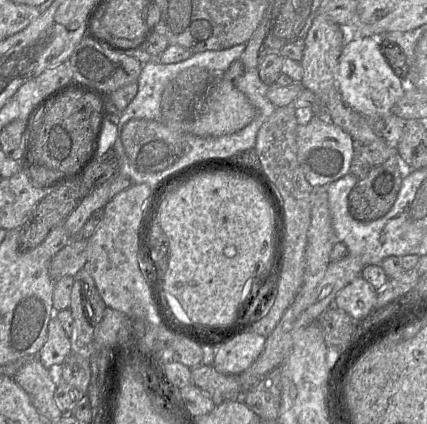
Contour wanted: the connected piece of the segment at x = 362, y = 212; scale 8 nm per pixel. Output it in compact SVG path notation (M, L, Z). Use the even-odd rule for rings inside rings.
M387 159L381 165L372 166L366 177L358 180L349 193L349 211L352 217L361 222L370 222L385 216L396 201L402 180L397 159Z

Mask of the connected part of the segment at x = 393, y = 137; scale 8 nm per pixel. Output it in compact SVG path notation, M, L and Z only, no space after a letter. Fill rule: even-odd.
M346 36L346 42L339 57L336 87L342 99L356 112L366 118L380 118L385 121L381 135L390 147L396 147L403 132L406 119L391 113L391 108L401 99L407 89L405 80L400 80L381 52L378 37Z

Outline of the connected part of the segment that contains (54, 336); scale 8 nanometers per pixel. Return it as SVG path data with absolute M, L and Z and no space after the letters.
M55 313L48 324L48 333L43 347L37 354L37 358L48 370L52 366L59 366L72 352L73 342L66 335Z

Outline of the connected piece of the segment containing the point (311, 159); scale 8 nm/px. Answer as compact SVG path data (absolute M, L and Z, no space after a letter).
M314 116L309 122L297 128L297 158L305 178L313 187L326 187L328 184L350 173L354 155L354 140L330 120L322 121Z

